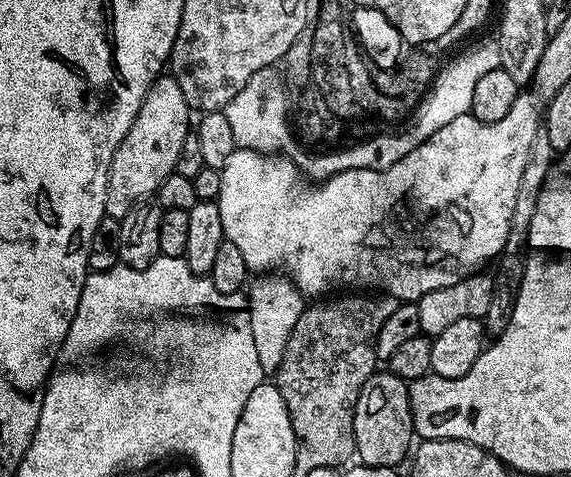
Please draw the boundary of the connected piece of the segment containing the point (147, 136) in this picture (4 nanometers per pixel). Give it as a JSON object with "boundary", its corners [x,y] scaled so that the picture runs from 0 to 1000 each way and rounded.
{"boundary":[[[284,157],[256,193],[252,216],[224,275],[224,283],[210,300],[203,325],[196,333],[196,350],[186,386],[186,453],[214,457],[221,444],[235,436],[261,409],[275,407],[280,384],[296,363],[306,361],[315,325],[315,308],[322,308],[322,291],[336,270],[336,231],[326,218],[322,191],[306,174],[303,159]]]}

